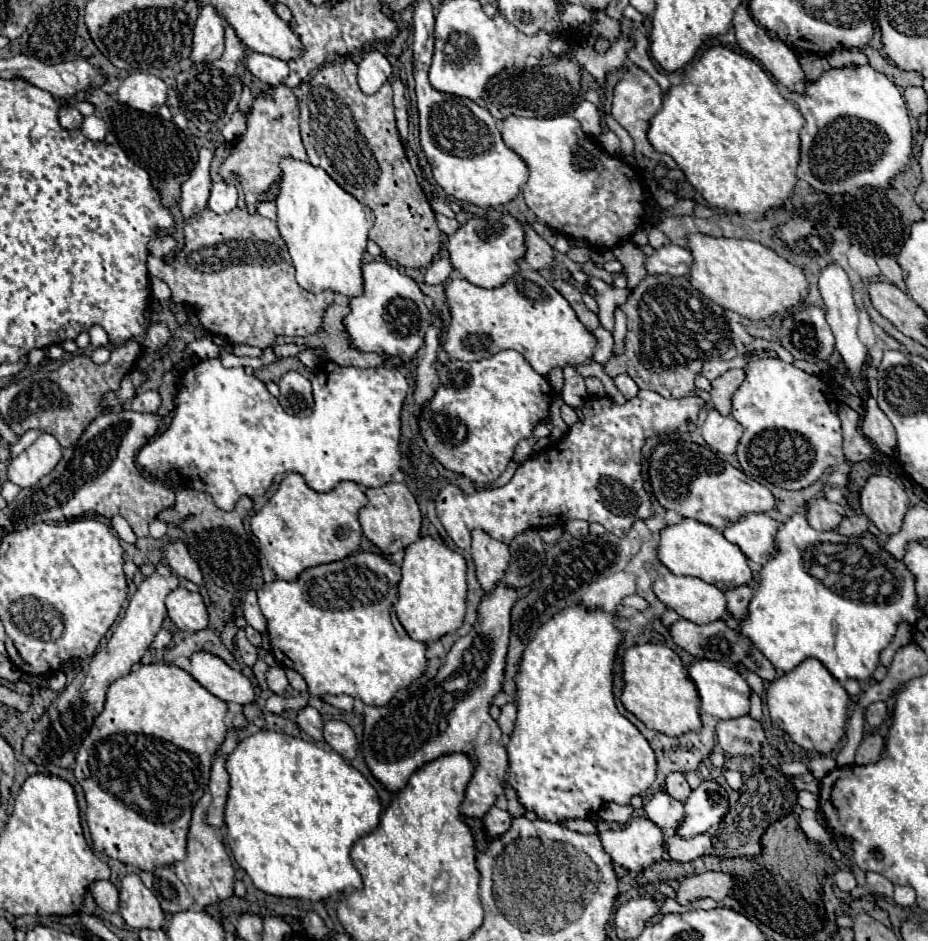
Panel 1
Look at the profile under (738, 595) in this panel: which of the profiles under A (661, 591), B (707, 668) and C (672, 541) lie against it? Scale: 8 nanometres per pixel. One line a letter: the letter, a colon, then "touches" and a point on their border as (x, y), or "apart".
A: touches (726, 603)
B: apart
C: touches (738, 587)

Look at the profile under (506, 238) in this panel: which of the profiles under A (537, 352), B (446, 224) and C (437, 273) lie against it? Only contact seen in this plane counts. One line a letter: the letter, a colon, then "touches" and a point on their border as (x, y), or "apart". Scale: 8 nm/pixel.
A: touches (486, 287)
B: touches (455, 231)
C: touches (451, 262)

